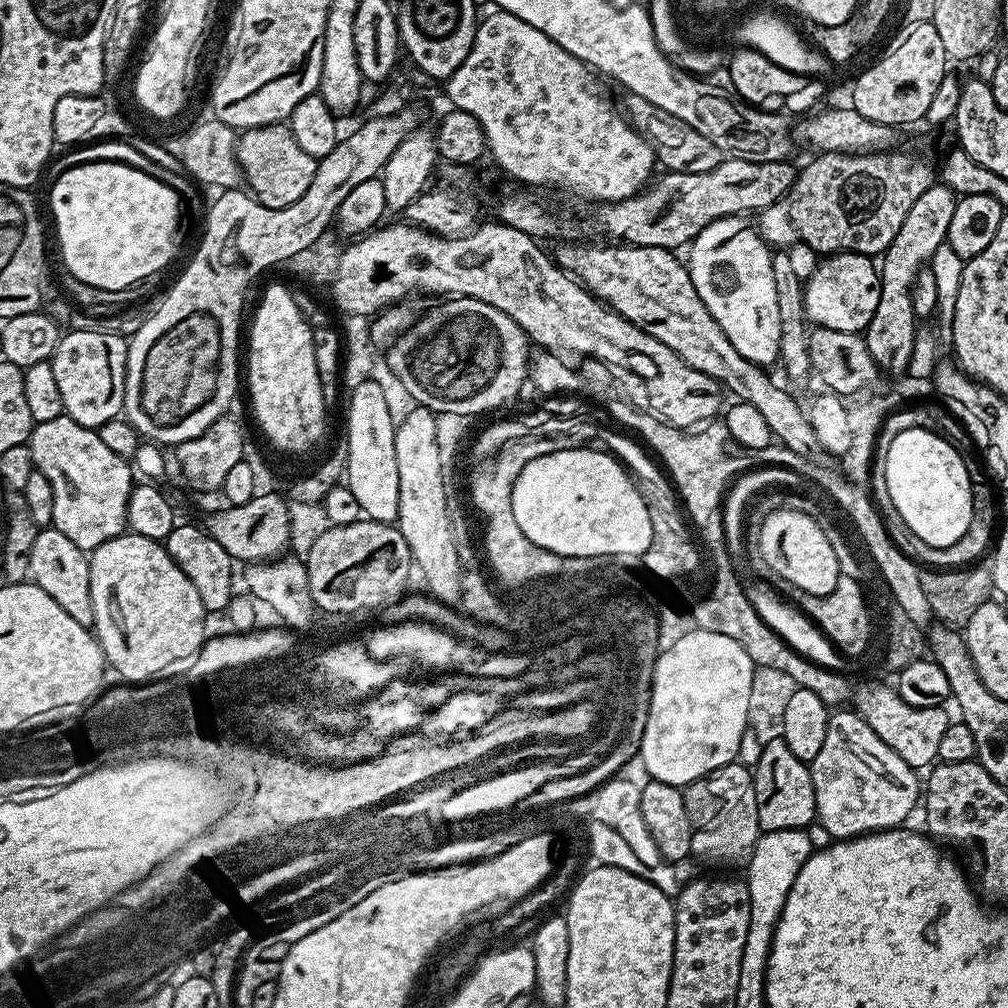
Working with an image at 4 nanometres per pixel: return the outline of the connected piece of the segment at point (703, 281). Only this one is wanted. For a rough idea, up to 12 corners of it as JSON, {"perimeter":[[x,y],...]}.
{"perimeter":[[747,215],[710,222],[686,267],[750,362],[780,360],[773,249]]}

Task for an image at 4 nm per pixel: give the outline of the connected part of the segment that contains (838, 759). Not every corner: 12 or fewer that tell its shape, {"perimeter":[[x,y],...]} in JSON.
{"perimeter":[[855,711],[810,761],[833,841],[899,828],[922,780]]}

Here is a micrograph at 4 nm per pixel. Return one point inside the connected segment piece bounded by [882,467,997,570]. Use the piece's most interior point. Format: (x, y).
(966, 552)

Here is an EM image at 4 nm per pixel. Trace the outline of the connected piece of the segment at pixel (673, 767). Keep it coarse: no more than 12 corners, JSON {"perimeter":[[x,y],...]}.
{"perimeter":[[699,627],[661,651],[638,755],[683,786],[737,759],[750,654]]}

